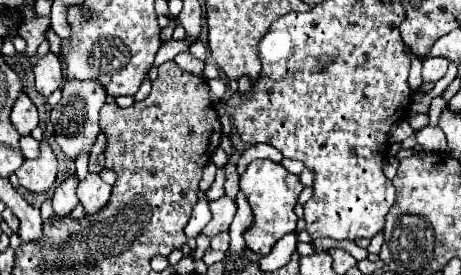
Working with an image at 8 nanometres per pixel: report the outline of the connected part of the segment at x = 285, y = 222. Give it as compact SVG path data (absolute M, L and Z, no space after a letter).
M254 160L248 170L240 176L240 190L248 196L248 202L254 212L254 228L246 232L246 244L252 252L266 256L272 246L284 236L296 230L298 216L294 214L294 206L298 202L298 194L302 190L302 182L298 176L290 174L282 164L270 160Z

